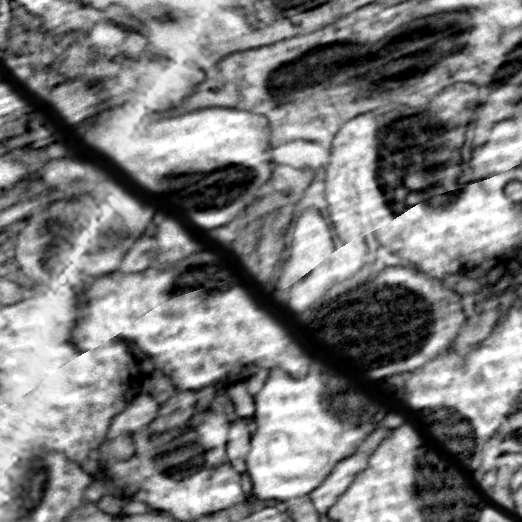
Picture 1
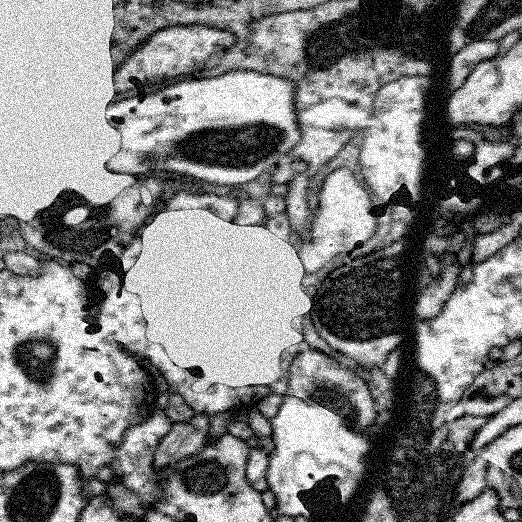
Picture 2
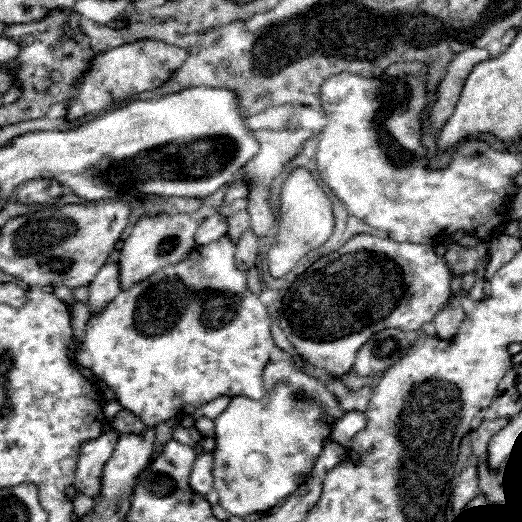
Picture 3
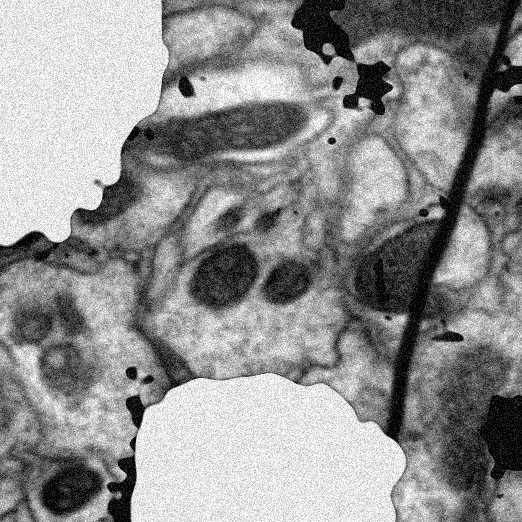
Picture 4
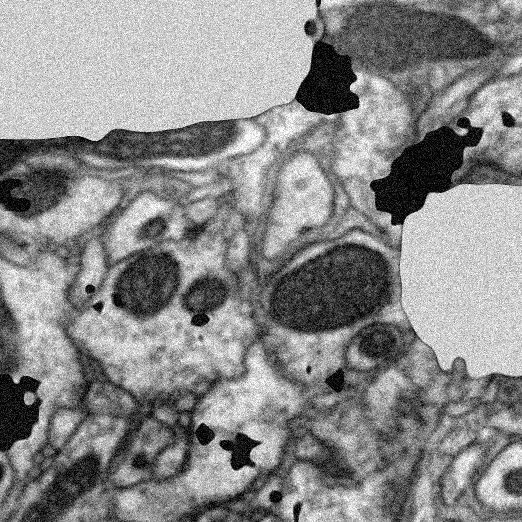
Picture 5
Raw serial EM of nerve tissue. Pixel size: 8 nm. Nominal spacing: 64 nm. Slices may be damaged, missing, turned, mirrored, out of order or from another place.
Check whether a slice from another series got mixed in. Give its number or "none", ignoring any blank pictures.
none

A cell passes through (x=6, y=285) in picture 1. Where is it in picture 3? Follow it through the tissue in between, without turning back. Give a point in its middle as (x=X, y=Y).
(x=13, y=295)

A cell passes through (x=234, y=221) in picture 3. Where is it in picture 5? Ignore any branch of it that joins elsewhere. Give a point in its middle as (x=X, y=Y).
(x=235, y=224)

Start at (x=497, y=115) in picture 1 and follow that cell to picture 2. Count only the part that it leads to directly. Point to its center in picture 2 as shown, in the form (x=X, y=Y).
(x=459, y=67)

